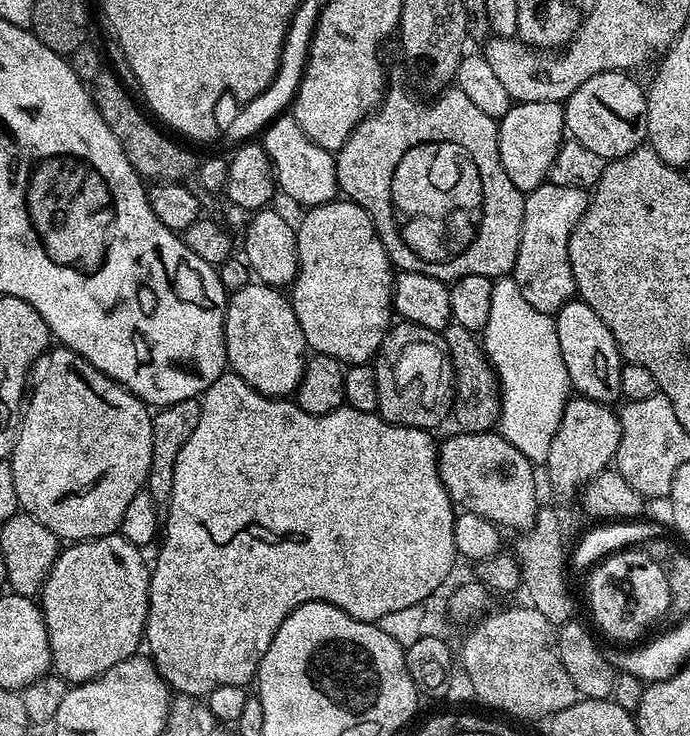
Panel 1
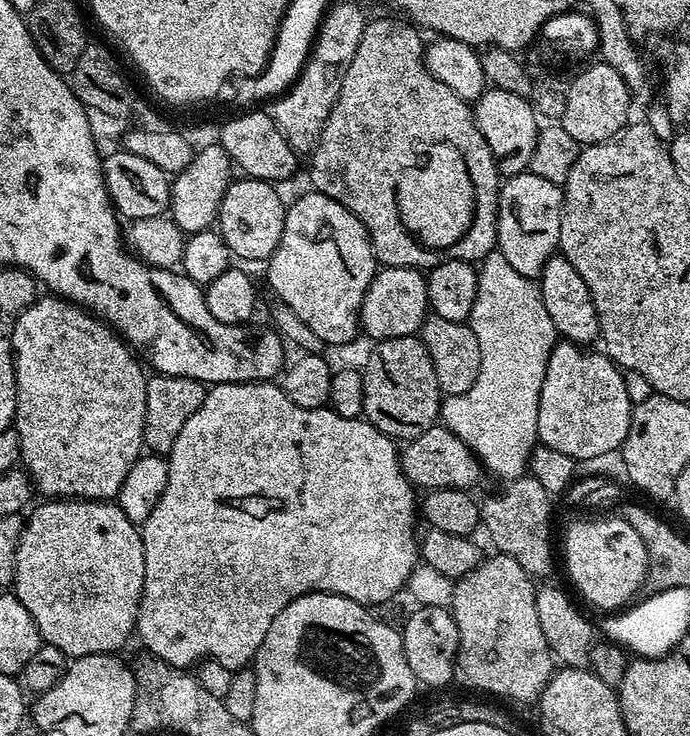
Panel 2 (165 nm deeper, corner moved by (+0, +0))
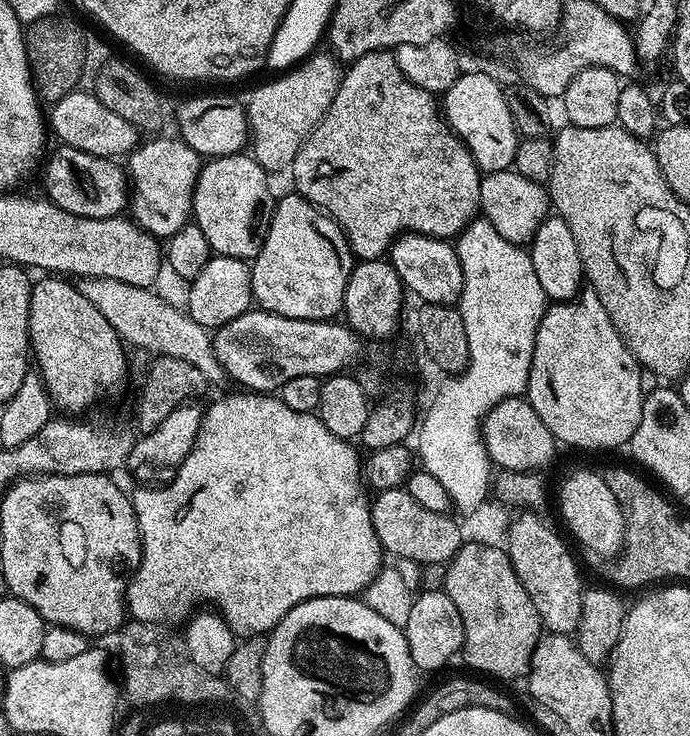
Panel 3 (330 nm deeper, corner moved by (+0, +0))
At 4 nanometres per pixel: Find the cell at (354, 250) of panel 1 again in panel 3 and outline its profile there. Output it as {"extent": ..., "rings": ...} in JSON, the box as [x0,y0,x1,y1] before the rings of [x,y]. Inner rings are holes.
{"extent":[250,194,354,320],"rings":[[[291,194],[292,196],[284,196],[275,201],[274,207],[272,209],[272,221],[268,227],[268,233],[266,238],[262,242],[262,246],[258,250],[255,260],[251,261],[250,267],[252,269],[252,298],[253,301],[263,311],[273,312],[279,316],[285,316],[286,318],[298,318],[299,320],[330,320],[341,315],[342,309],[344,307],[344,295],[346,294],[346,282],[350,278],[354,267],[354,257],[350,246],[348,245],[348,240],[344,237],[344,231],[337,226],[335,220],[326,212],[320,211],[315,204],[311,204],[306,197],[299,194]]]}

